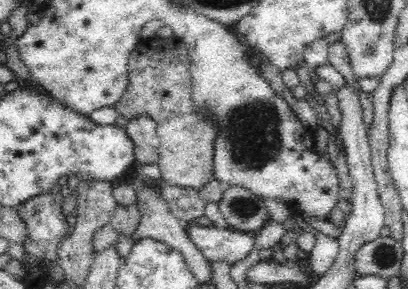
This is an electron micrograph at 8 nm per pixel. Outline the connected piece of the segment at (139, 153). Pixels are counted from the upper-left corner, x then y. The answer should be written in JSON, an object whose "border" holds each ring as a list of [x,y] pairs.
{"border":[[[147,114],[130,118],[125,128],[134,143],[134,159],[142,165],[157,164],[161,140],[156,130],[156,122]]]}

